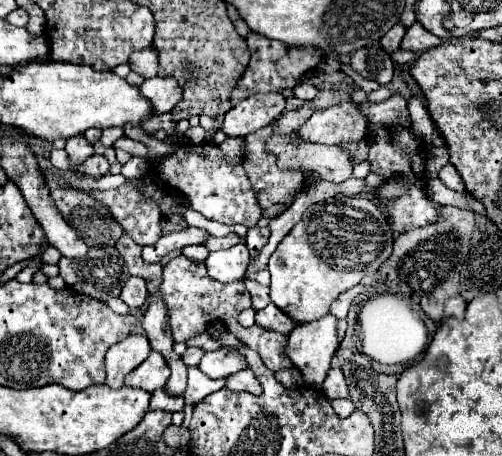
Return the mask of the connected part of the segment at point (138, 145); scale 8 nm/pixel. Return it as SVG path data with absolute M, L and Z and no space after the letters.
M122 136L120 140L114 142L114 148L122 148L124 152L132 154L132 156L140 156L140 158L148 158L148 146L142 142L136 142L128 136Z

